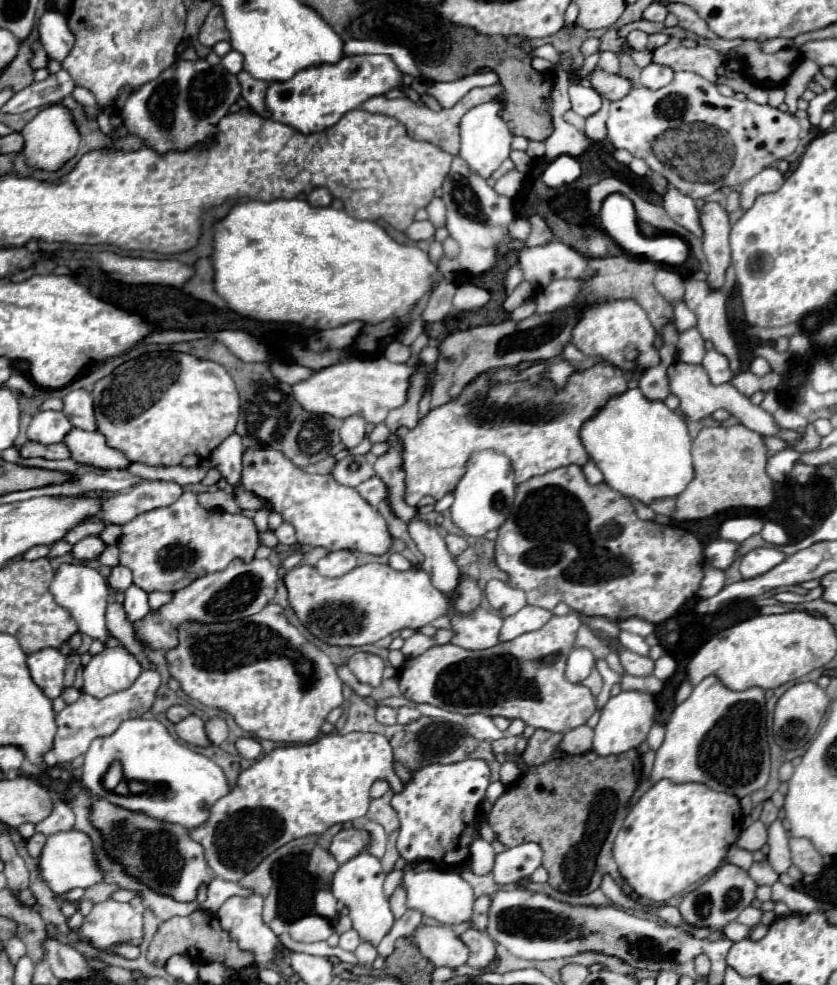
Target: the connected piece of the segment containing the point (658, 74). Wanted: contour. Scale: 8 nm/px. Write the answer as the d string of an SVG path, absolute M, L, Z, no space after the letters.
M648 64L646 68L642 68L640 74L640 84L650 88L650 90L658 90L662 86L666 86L672 80L672 70L666 66L658 66L658 64Z

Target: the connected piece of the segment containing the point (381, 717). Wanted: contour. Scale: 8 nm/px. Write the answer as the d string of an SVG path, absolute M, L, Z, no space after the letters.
M378 706L376 718L382 724L396 724L396 710L390 708L390 706Z

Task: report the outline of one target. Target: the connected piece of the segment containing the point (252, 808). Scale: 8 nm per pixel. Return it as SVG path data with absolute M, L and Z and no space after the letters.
M350 732L350 734L326 734L312 744L288 744L274 748L262 760L252 764L238 776L238 784L212 806L212 814L202 828L190 830L192 840L204 846L206 862L216 876L238 882L250 870L254 870L268 854L284 846L286 842L310 834L322 834L334 824L352 822L368 812L370 786L376 780L388 780L394 792L400 792L402 782L392 768L392 746L382 734Z

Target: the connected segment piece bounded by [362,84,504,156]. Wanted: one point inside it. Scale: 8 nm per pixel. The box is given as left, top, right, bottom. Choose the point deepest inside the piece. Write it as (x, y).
(441, 128)

